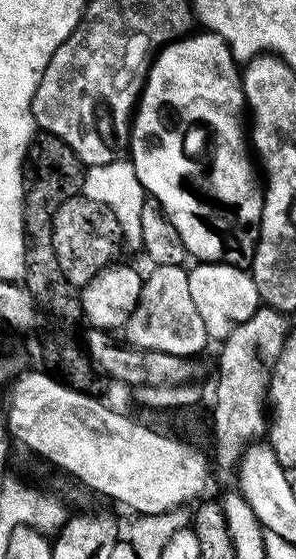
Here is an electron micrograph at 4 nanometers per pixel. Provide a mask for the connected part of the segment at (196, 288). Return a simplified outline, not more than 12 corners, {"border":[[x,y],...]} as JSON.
{"border":[[232,263],[188,268],[210,340],[262,306],[252,274]]}

